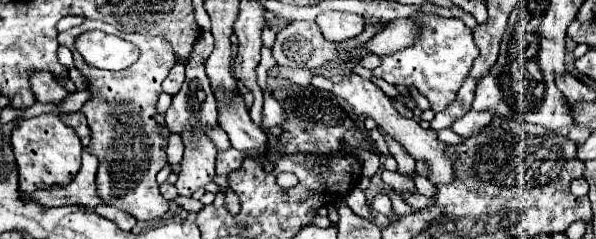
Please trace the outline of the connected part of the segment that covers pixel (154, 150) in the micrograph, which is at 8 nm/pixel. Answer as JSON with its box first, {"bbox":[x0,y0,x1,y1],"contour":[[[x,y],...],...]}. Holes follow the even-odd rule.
{"bbox":[57,18,177,220],"contour":[[[85,18],[83,24],[61,32],[57,40],[61,46],[67,46],[73,52],[75,66],[89,78],[89,90],[93,92],[93,96],[83,104],[83,114],[87,116],[87,122],[93,134],[89,150],[99,158],[99,170],[97,170],[99,198],[103,200],[103,204],[115,206],[135,216],[137,220],[161,218],[169,210],[169,202],[161,196],[155,176],[167,162],[167,156],[165,156],[167,140],[159,136],[157,122],[155,122],[155,104],[161,94],[161,82],[165,80],[165,76],[169,74],[169,70],[177,60],[171,50],[171,44],[161,36],[125,34],[107,22],[91,20],[91,18]],[[85,30],[103,30],[133,42],[141,50],[137,64],[121,72],[99,70],[89,66],[87,62],[83,62],[81,54],[73,46],[75,38]]]}

